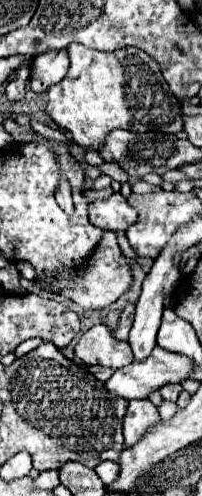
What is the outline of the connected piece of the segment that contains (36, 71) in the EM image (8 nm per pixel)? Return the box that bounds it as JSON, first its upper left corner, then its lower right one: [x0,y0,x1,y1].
[31,49,69,93]

